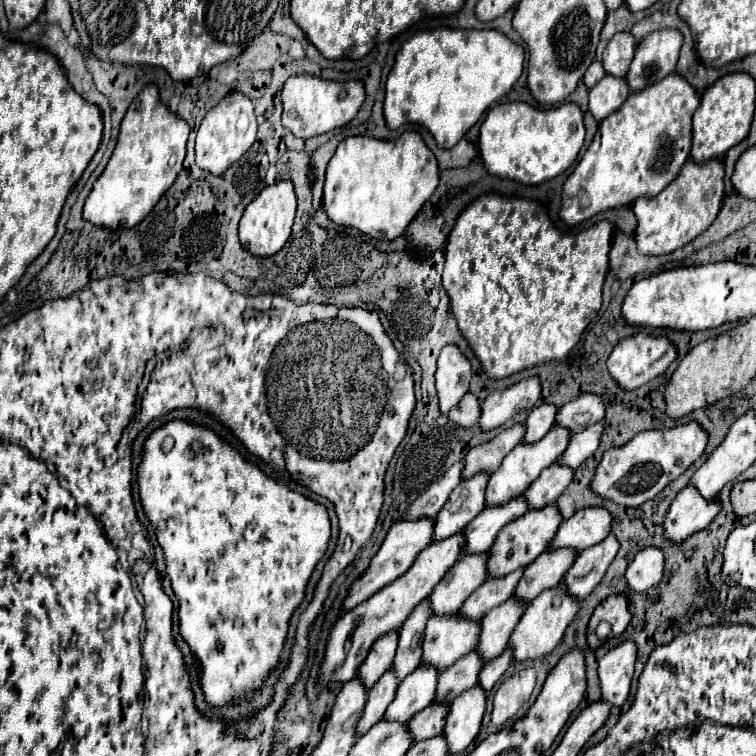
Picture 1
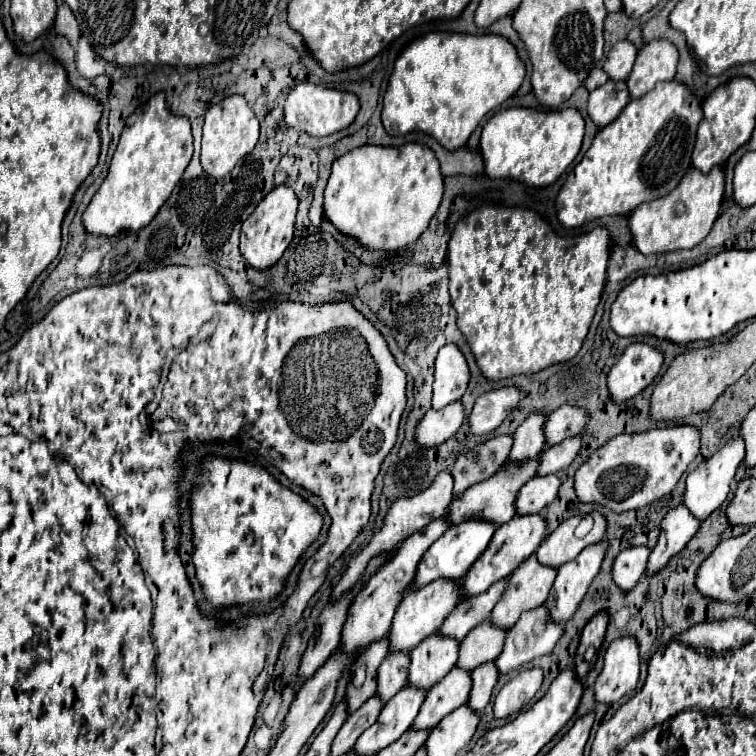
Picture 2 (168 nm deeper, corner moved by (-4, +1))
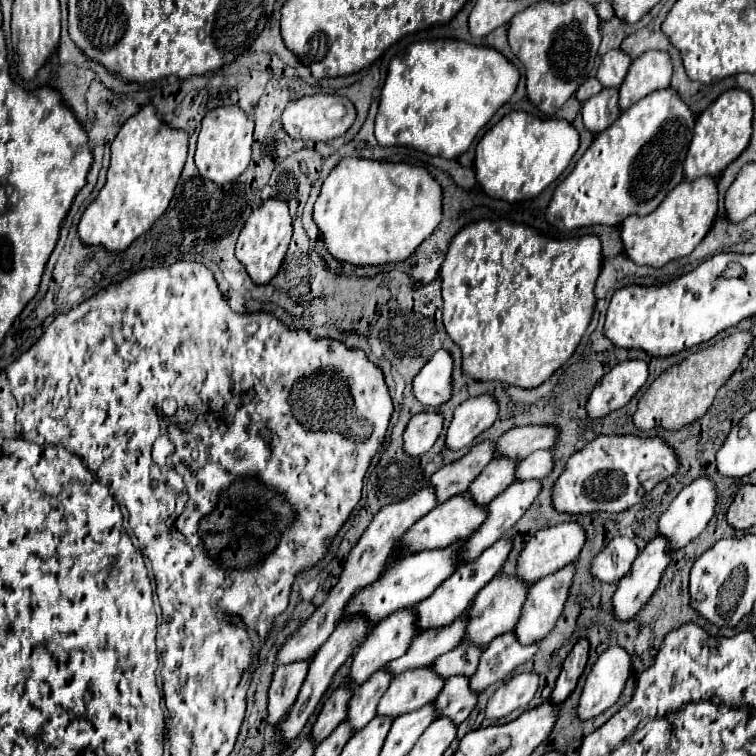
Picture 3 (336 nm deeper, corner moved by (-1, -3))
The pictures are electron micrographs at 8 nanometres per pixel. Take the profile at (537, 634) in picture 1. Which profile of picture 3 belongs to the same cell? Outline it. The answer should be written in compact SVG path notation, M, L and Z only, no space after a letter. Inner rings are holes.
M512 633L498 635L492 639L488 647L484 647L480 655L480 665L476 673L470 677L470 689L480 693L496 681L502 681L508 673L512 673L520 663L528 661L536 653L538 645L520 647Z

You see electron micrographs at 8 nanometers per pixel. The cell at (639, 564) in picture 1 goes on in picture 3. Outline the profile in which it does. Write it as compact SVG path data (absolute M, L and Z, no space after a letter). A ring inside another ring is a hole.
M626 535L612 537L592 559L590 573L598 581L618 583L630 571L636 557L638 557L638 547L630 537Z

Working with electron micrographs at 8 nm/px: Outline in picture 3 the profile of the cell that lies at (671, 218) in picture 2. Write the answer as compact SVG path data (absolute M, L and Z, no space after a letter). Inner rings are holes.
M700 177L696 181L682 181L672 189L672 195L660 203L652 215L638 217L632 215L622 223L622 243L624 253L636 263L636 265L648 265L648 267L664 267L668 261L686 257L694 251L694 247L704 239L708 229L712 227L712 221L718 211L718 189L716 179L712 177Z

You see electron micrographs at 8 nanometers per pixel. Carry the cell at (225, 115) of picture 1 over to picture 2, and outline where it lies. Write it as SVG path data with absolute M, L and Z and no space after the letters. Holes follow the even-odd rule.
M229 95L221 103L213 105L205 115L203 143L201 143L201 167L211 177L225 177L235 163L253 151L259 139L259 121L255 111L243 95Z

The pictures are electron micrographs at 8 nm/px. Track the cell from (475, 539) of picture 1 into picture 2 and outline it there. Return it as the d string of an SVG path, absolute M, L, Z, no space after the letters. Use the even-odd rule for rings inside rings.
M469 519L469 521L463 521L459 525L453 525L443 537L439 537L427 549L427 553L419 561L419 567L417 567L417 573L415 573L415 579L413 579L411 587L415 587L415 589L425 587L427 583L439 579L439 577L461 579L471 569L471 565L481 557L481 553L487 549L495 529L497 527L493 523L489 523L489 521L485 521L485 519Z

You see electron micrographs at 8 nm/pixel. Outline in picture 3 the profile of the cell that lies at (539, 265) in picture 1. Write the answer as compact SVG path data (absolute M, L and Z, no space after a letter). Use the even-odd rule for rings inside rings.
M482 219L471 222L464 229L460 229L460 233L450 241L446 259L440 267L440 281L442 281L442 299L444 299L442 323L444 323L444 329L450 335L450 339L462 351L464 375L472 377L474 381L500 381L504 385L514 385L514 387L522 387L522 389L534 389L534 387L540 387L544 381L548 381L552 377L552 373L556 369L560 369L574 355L582 335L586 333L586 329L590 325L594 305L596 305L594 283L598 279L600 267L602 267L602 249L600 249L600 241L596 235L584 235L578 239L552 239L529 226L507 219L497 219L496 221Z

